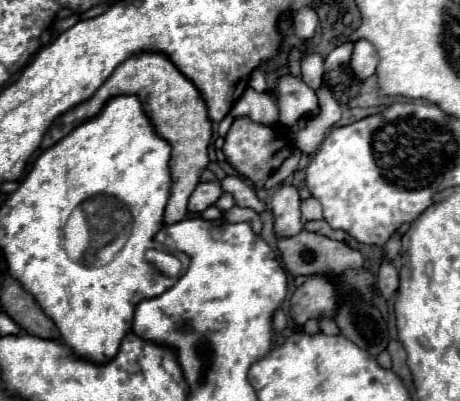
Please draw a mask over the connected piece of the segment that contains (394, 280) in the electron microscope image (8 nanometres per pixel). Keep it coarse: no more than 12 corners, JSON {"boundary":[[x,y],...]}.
{"boundary":[[382,261],[376,285],[384,299],[398,289],[398,269]]}

